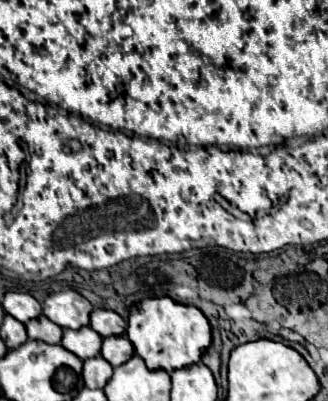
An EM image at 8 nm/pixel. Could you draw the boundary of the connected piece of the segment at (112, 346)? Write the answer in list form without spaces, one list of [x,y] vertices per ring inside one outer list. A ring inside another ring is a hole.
[[[108,336],[102,342],[102,352],[100,352],[114,368],[128,362],[134,356],[134,346],[126,336]]]

